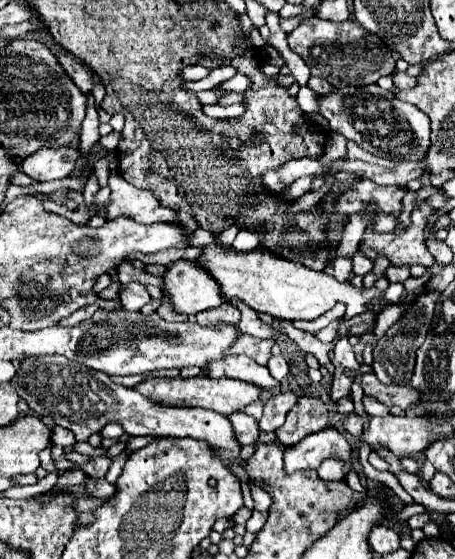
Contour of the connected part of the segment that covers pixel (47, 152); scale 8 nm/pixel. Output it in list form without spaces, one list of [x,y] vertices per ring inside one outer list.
[[[42,148],[34,156],[28,156],[22,162],[22,170],[26,176],[30,176],[36,182],[48,182],[48,180],[60,180],[72,174],[74,164],[78,160],[78,150],[74,148]]]

